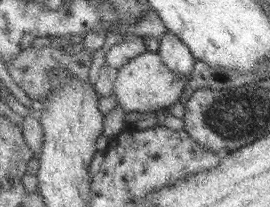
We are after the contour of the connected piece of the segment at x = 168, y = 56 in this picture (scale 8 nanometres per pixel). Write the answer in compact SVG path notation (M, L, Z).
M166 31L160 40L158 53L170 71L181 75L188 82L196 58L177 35Z

